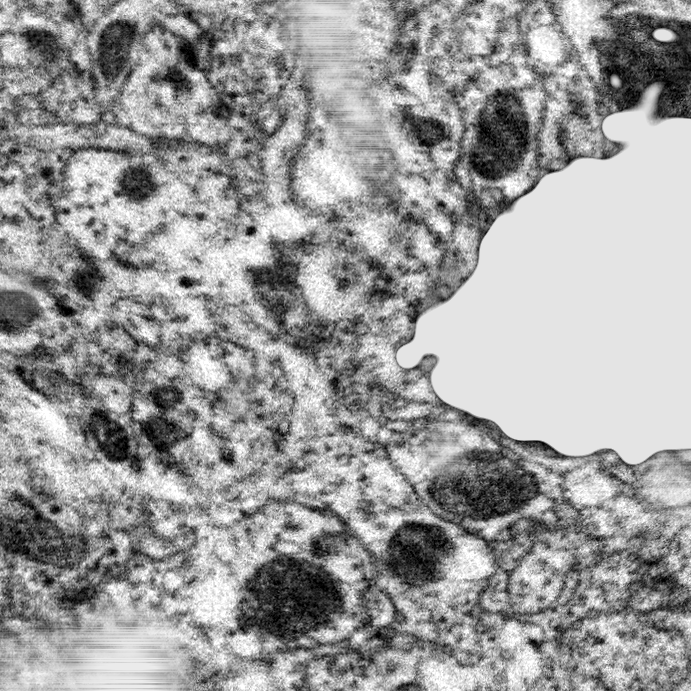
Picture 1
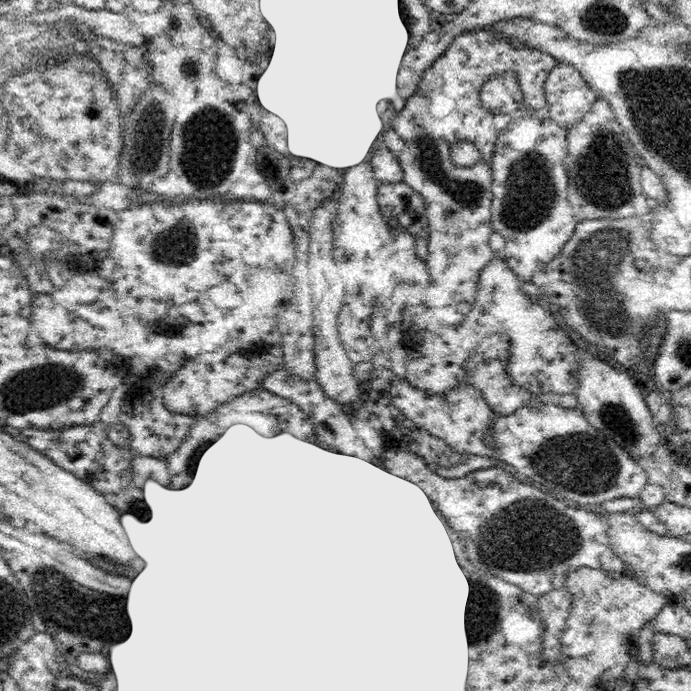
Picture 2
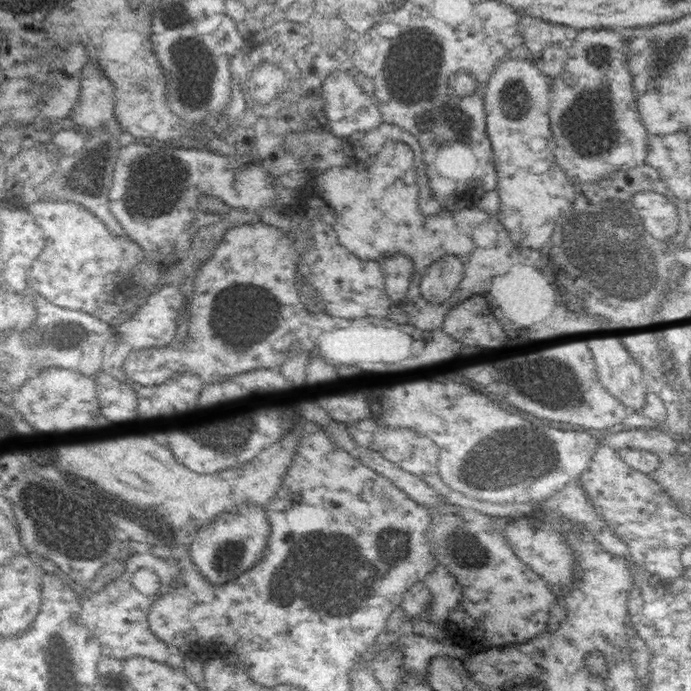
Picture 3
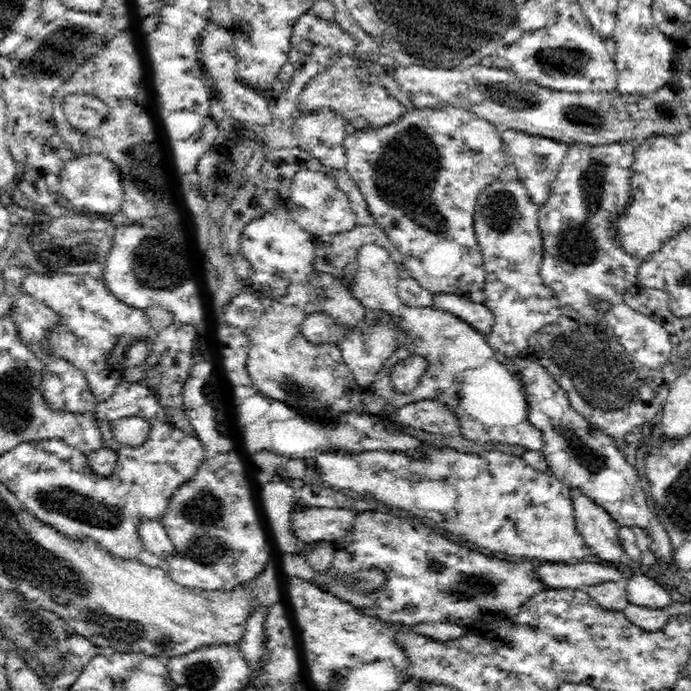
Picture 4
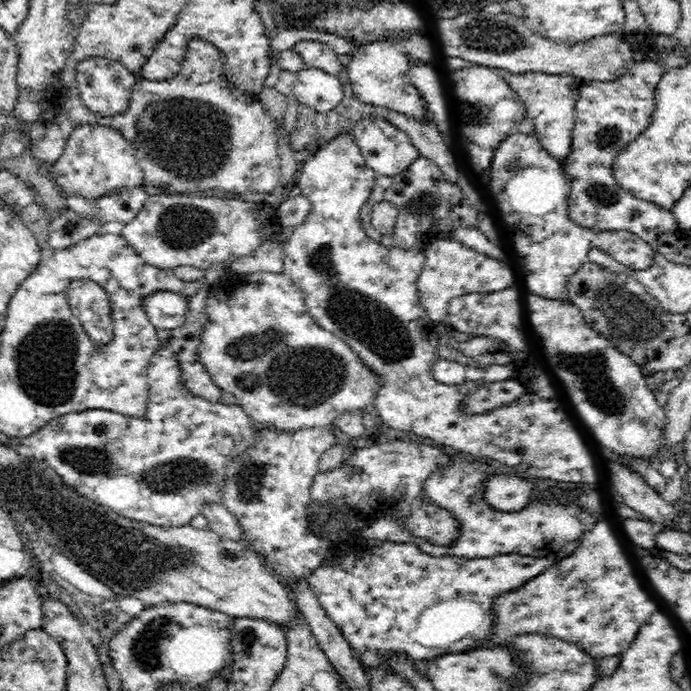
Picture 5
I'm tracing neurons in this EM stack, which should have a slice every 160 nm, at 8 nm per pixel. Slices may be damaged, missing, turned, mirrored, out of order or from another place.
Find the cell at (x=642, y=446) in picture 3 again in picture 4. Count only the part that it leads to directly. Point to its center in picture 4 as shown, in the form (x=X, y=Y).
(x=554, y=576)

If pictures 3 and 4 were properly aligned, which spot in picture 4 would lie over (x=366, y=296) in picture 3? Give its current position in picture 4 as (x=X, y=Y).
(x=328, y=385)

